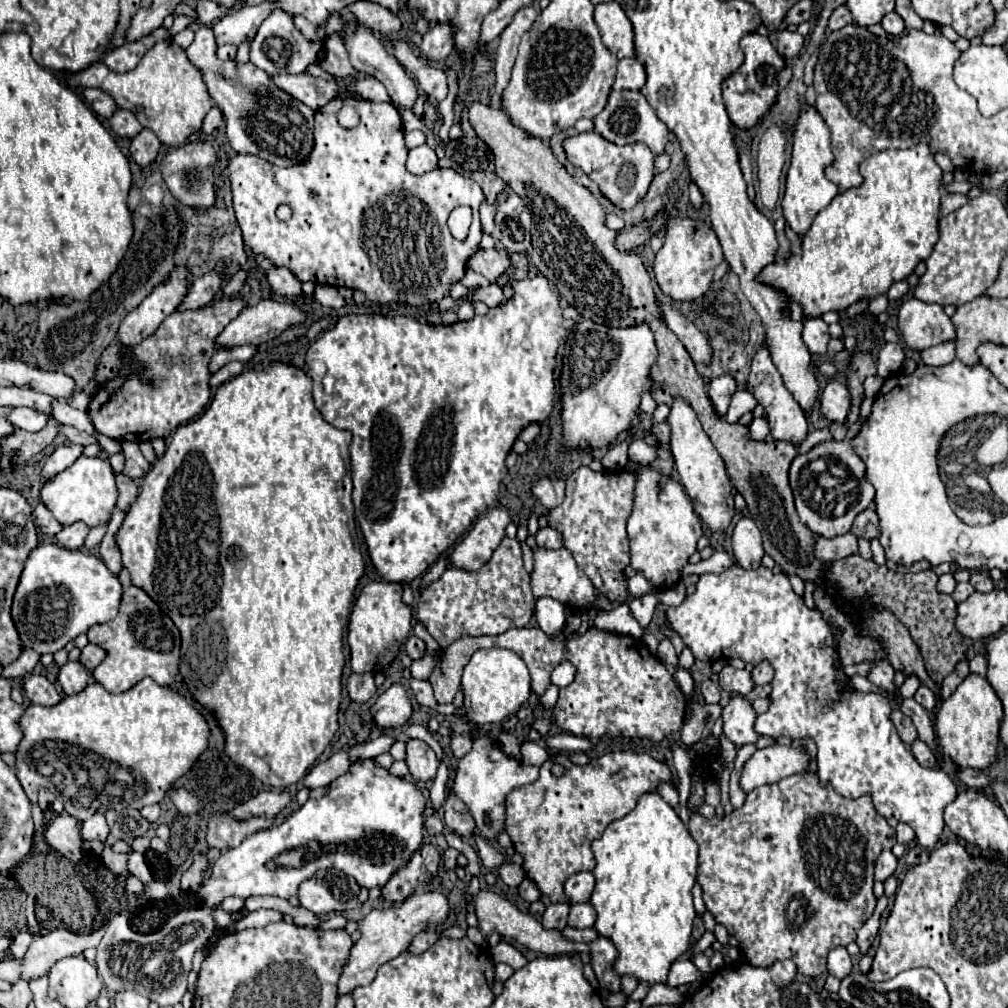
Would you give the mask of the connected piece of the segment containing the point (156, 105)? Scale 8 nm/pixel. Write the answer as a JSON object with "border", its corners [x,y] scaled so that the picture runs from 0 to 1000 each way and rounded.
{"border":[[[171,38],[153,44],[141,56],[137,65],[129,71],[117,73],[105,67],[103,63],[91,63],[91,65],[101,67],[87,67],[85,71],[71,75],[69,81],[75,85],[97,85],[103,91],[107,91],[115,99],[117,107],[133,111],[137,121],[143,127],[149,127],[157,135],[157,139],[171,149],[181,145],[190,131],[198,129],[202,115],[212,105],[210,97],[206,95],[204,83],[200,81],[198,69],[194,69],[187,62],[183,50]]]}

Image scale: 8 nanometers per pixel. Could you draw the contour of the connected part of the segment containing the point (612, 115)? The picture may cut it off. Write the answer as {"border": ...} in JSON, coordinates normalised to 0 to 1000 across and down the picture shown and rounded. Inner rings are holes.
{"border":[[[605,91],[601,107],[589,117],[589,131],[613,145],[637,141],[645,147],[645,151],[649,151],[649,155],[659,153],[659,147],[663,143],[661,123],[651,115],[649,107],[635,91]]]}

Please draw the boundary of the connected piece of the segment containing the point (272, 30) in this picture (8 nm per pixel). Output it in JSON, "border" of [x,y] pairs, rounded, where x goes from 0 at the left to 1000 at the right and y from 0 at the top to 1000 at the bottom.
{"border":[[[272,10],[256,28],[256,34],[248,46],[248,62],[254,67],[264,69],[268,75],[276,75],[276,73],[302,73],[306,65],[310,63],[317,63],[319,58],[319,42],[312,42],[306,40],[300,32],[296,32],[290,24],[290,16],[280,12],[280,10]]]}

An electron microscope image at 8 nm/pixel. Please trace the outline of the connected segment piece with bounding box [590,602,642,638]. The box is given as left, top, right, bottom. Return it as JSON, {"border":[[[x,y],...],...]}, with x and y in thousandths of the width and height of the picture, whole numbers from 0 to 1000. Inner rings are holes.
{"border":[[[621,597],[607,603],[605,607],[593,609],[589,615],[585,615],[585,623],[591,623],[591,625],[597,625],[597,627],[621,629],[621,631],[627,631],[627,633],[637,631],[637,623],[629,615],[629,611],[625,611],[625,601]]]}

